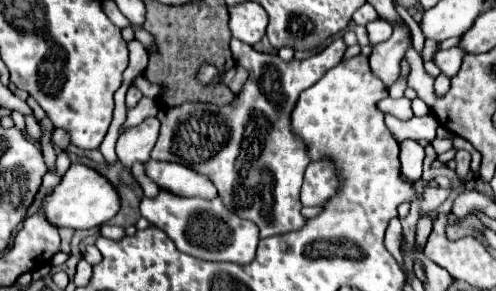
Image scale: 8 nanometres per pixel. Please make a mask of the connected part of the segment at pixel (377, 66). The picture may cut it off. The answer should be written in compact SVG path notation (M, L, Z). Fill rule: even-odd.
M394 26L394 34L386 42L372 46L370 68L374 76L384 82L386 88L390 88L400 78L400 60L408 44L410 44L408 32L400 26Z

